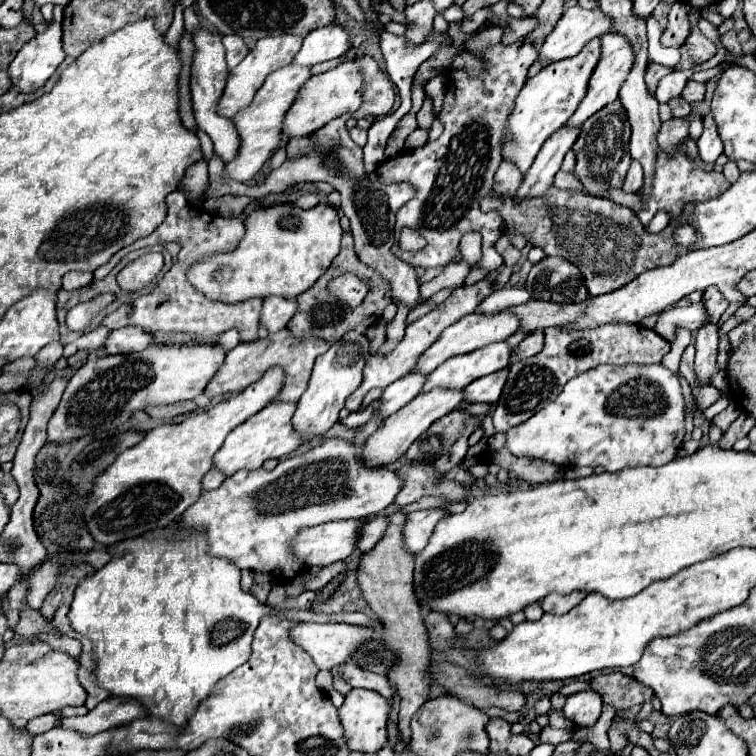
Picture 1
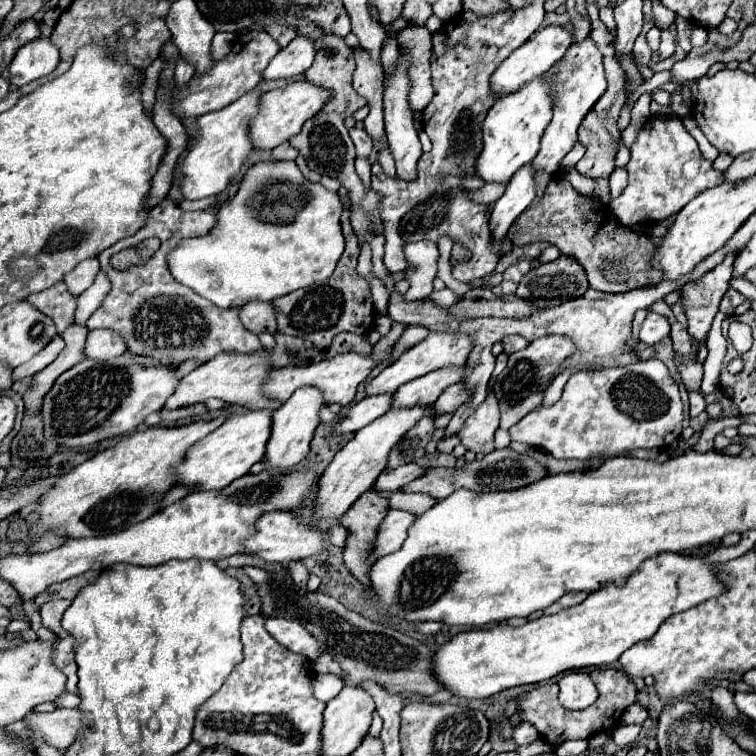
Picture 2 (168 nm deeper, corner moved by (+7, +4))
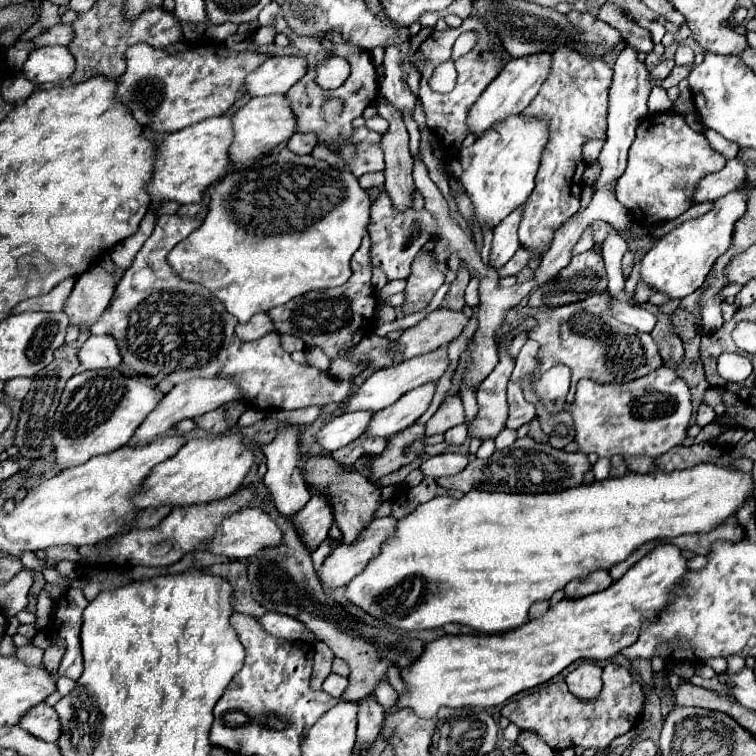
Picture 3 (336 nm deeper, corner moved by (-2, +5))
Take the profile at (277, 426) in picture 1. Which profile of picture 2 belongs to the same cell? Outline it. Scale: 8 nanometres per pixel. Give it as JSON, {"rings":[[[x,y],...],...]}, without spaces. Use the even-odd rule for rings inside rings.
{"rings":[[[247,410],[243,414],[231,414],[215,432],[197,442],[185,462],[177,468],[177,482],[189,484],[193,490],[219,490],[235,478],[249,474],[251,466],[265,456],[265,448],[271,436],[271,410]]]}

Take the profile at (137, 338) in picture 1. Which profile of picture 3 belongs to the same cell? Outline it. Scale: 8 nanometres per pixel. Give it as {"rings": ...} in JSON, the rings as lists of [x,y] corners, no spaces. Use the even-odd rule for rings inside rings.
{"rings":[[[90,335],[88,341],[78,349],[80,371],[98,371],[98,369],[116,369],[122,361],[116,341],[104,335]]]}

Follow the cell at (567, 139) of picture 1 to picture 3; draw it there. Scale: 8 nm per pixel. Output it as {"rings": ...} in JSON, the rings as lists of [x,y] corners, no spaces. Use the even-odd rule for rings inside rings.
{"rings":[[[516,209],[514,213],[510,213],[510,217],[506,221],[502,221],[502,225],[498,225],[498,229],[494,229],[494,241],[492,241],[492,251],[490,251],[490,265],[494,269],[500,269],[508,263],[508,259],[520,249],[518,243],[518,221],[520,221],[520,209]]]}

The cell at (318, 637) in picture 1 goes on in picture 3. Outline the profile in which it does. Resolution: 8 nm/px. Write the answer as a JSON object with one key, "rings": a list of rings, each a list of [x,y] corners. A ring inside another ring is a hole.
{"rings":[[[264,613],[260,619],[260,625],[264,631],[268,631],[274,637],[282,639],[294,639],[294,641],[314,641],[314,635],[292,617],[282,617],[282,613]]]}

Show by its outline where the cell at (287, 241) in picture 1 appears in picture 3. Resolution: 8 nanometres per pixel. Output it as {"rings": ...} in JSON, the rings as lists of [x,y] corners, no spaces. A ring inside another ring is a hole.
{"rings":[[[284,147],[278,153],[260,157],[248,167],[226,173],[208,193],[210,205],[206,219],[168,253],[168,263],[178,277],[210,289],[238,323],[248,323],[252,315],[266,313],[306,291],[338,287],[352,275],[350,259],[364,235],[368,235],[372,201],[368,191],[360,187],[358,177],[350,171],[340,171],[312,155],[298,157]]]}

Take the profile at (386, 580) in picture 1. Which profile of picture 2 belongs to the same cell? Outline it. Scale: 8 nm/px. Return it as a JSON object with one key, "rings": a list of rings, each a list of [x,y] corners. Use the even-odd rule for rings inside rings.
{"rings":[[[369,490],[365,492],[341,518],[341,524],[349,530],[349,538],[347,538],[347,544],[345,544],[345,552],[343,552],[343,560],[345,560],[345,566],[349,568],[349,572],[365,586],[369,588],[371,582],[369,582],[369,570],[373,566],[373,560],[371,560],[371,554],[373,554],[373,542],[377,538],[377,530],[379,530],[379,524],[383,522],[383,518],[387,516],[389,512],[389,500],[383,498],[383,496],[377,496],[375,490]]]}

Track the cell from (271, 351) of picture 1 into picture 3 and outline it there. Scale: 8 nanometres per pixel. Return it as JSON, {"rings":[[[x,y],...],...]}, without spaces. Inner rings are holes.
{"rings":[[[196,377],[194,381],[186,381],[182,385],[176,385],[170,393],[166,393],[162,397],[162,401],[152,409],[152,413],[142,421],[142,425],[136,429],[136,433],[132,435],[128,445],[148,445],[156,437],[170,431],[178,421],[200,417],[200,415],[204,415],[208,411],[218,409],[220,405],[224,405],[228,401],[236,401],[236,399],[242,399],[242,393],[238,393],[238,387],[234,385],[234,381],[226,381],[226,379],[202,379],[202,377]]]}

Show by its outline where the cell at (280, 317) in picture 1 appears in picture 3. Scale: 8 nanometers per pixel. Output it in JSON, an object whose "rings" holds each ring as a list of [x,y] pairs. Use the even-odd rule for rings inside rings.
{"rings":[[[258,313],[258,317],[252,317],[246,325],[236,325],[236,335],[240,341],[254,341],[264,337],[266,333],[272,331],[272,321],[268,319],[266,313]]]}

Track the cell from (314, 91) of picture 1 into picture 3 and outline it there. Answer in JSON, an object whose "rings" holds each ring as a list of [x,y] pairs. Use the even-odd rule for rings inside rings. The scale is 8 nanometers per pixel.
{"rings":[[[270,95],[254,97],[242,109],[238,109],[232,115],[232,127],[234,139],[232,145],[228,147],[228,157],[232,163],[246,163],[258,159],[260,155],[270,153],[278,143],[290,139],[296,131],[296,121],[290,109],[290,101],[286,101],[286,95]]]}

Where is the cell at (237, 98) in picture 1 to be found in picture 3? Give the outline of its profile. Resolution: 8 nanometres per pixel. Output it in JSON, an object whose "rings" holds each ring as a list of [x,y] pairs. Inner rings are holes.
{"rings":[[[146,43],[130,45],[126,49],[126,71],[122,77],[118,77],[118,87],[116,87],[116,97],[120,103],[124,103],[132,117],[142,125],[142,127],[152,127],[154,131],[180,131],[184,127],[190,127],[202,119],[224,115],[234,101],[242,97],[242,81],[248,73],[252,73],[258,65],[254,65],[254,55],[252,53],[236,53],[232,49],[226,49],[224,45],[206,45],[200,49],[186,49],[168,55],[166,49],[156,49]]]}

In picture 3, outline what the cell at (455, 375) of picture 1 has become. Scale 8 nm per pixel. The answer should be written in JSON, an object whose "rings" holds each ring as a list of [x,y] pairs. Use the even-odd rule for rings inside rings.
{"rings":[[[434,383],[420,385],[418,389],[412,389],[410,393],[400,397],[388,409],[382,409],[382,411],[374,413],[366,431],[364,431],[364,435],[388,439],[390,435],[396,435],[398,431],[414,425],[416,419],[430,407],[434,389],[436,389]]]}

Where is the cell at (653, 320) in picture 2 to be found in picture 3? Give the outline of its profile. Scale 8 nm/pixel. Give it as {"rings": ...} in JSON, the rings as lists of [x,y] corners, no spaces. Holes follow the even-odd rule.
{"rings":[[[610,299],[610,307],[612,307],[612,315],[618,317],[618,321],[622,321],[624,325],[630,325],[642,333],[650,333],[656,325],[656,315],[646,307],[630,305],[630,303],[618,301],[618,299]]]}

